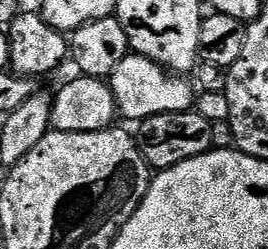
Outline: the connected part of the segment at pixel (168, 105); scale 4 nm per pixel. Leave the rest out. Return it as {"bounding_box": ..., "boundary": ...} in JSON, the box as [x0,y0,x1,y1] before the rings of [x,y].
{"bounding_box":[107,52,195,124],"boundary":[[[132,52],[123,60],[119,60],[119,65],[115,67],[115,72],[110,74],[107,79],[111,92],[115,96],[118,115],[122,119],[124,117],[130,118],[133,124],[140,124],[146,118],[159,116],[160,114],[184,114],[192,111],[195,106],[195,86],[192,81],[189,83],[189,80],[188,77],[178,76],[176,73],[166,70],[165,67],[147,56]]]}

